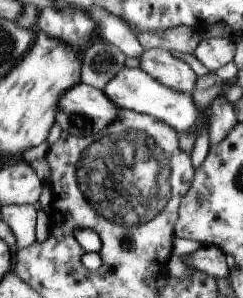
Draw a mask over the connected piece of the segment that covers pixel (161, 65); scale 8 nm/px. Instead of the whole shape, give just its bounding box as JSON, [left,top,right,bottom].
[139,48,198,94]

